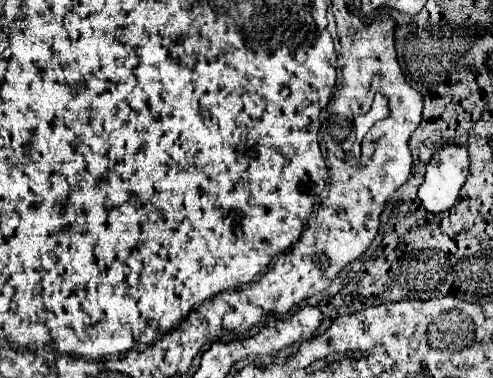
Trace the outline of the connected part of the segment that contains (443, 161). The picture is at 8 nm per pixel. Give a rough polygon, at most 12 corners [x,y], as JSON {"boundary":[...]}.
{"boundary":[[465,146],[427,162],[419,200],[431,214],[457,200],[469,174]]}

